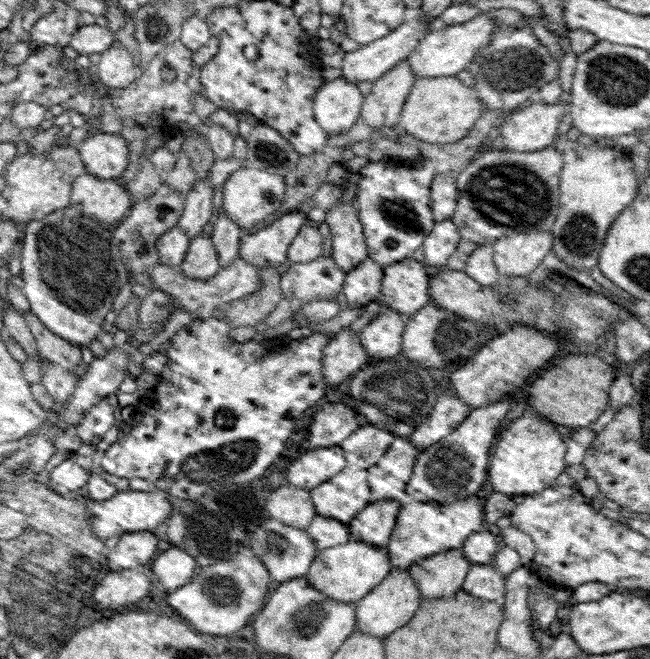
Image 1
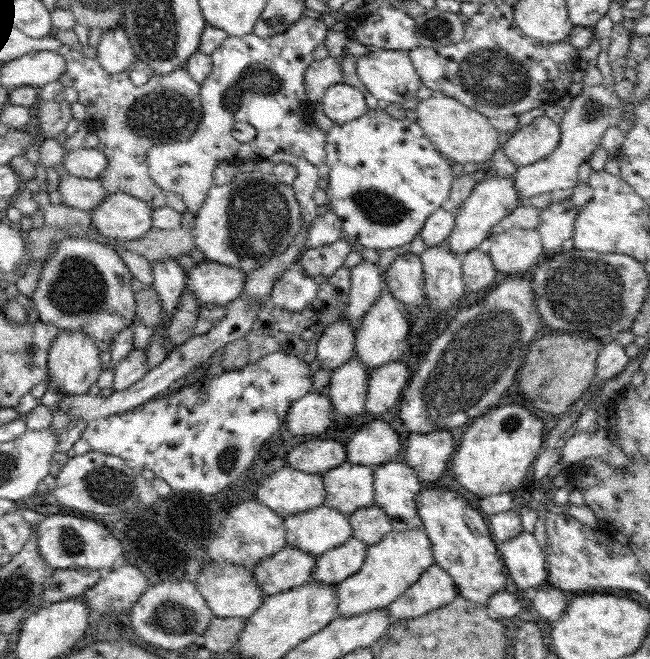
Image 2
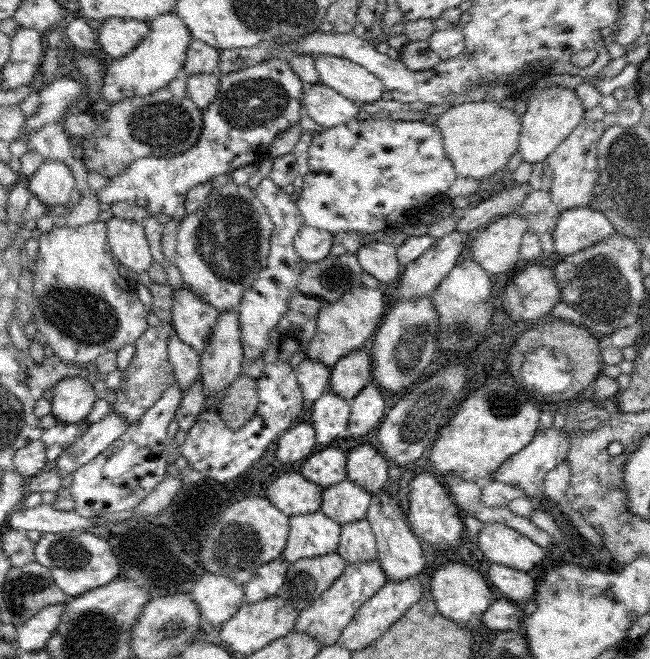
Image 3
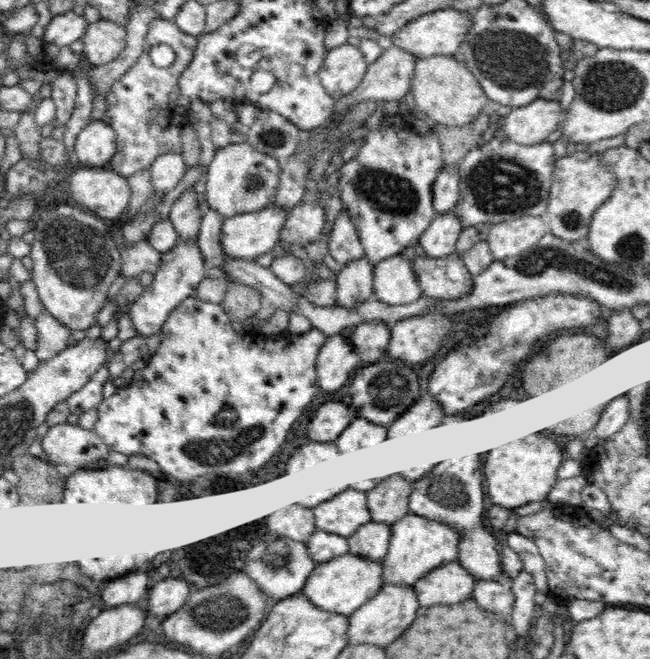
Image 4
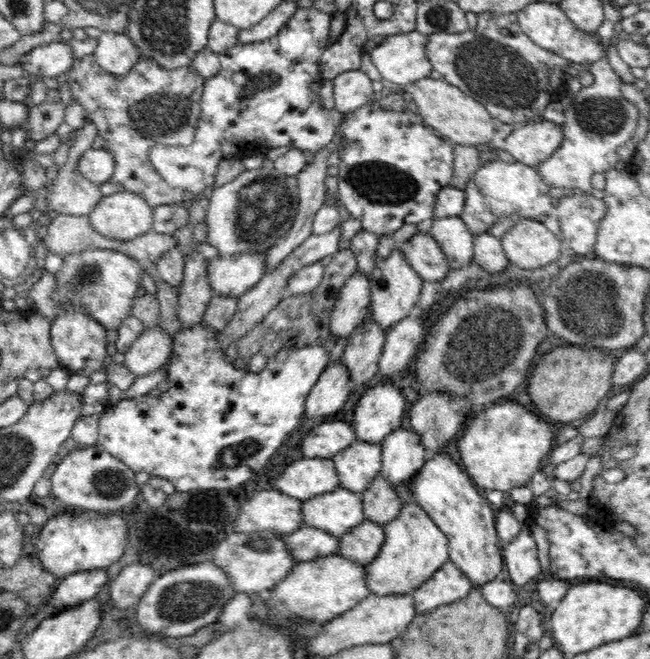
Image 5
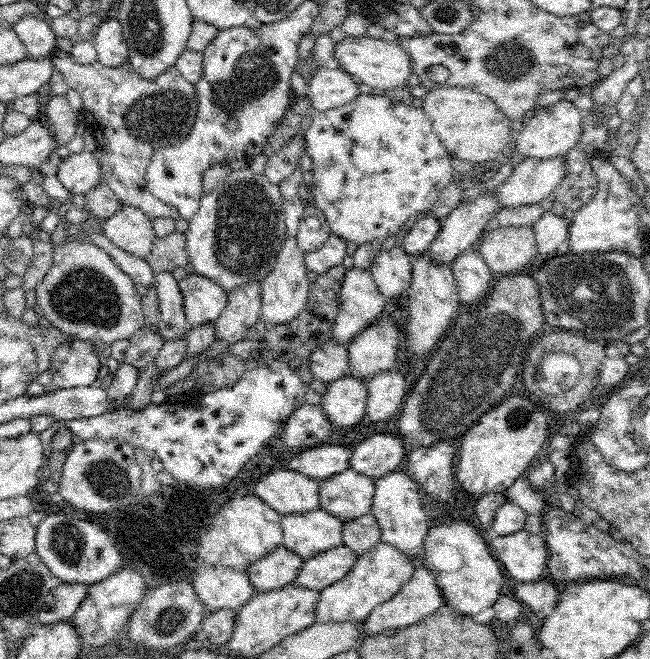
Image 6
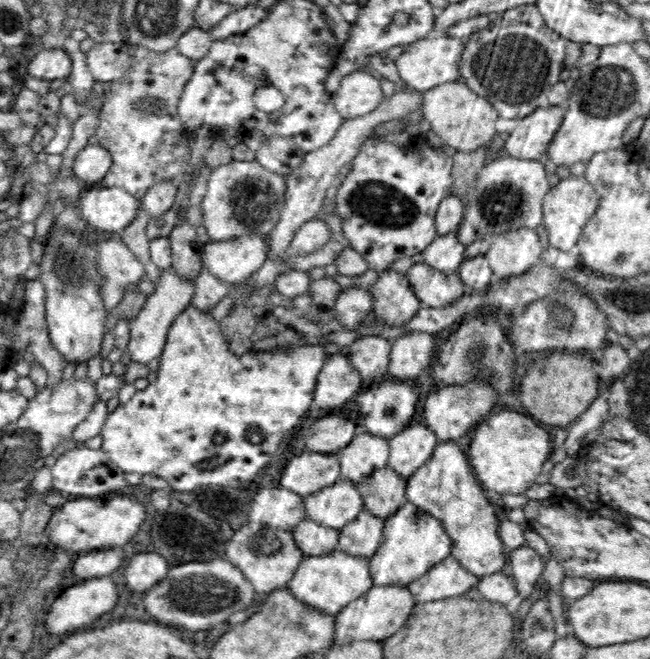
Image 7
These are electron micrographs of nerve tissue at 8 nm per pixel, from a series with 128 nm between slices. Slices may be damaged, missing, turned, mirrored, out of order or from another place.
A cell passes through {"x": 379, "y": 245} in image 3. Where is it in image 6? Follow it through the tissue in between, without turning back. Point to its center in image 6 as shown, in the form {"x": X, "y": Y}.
{"x": 391, "y": 269}

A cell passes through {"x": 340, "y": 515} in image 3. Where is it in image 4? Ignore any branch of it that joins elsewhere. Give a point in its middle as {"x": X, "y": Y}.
{"x": 360, "y": 439}

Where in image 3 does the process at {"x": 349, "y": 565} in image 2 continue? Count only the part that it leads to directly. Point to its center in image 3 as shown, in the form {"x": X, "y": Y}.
{"x": 304, "y": 581}

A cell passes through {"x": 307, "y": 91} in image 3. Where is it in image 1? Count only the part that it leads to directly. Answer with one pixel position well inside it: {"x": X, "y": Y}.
{"x": 339, "y": 104}

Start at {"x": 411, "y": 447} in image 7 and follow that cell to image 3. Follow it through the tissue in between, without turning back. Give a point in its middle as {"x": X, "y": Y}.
{"x": 399, "y": 555}

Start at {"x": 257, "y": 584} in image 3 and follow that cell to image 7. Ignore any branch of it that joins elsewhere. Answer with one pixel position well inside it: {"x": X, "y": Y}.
{"x": 311, "y": 538}

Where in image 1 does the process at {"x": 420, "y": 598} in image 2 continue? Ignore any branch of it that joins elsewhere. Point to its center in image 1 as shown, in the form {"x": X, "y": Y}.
{"x": 443, "y": 574}

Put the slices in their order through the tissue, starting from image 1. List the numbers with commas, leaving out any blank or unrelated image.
1, 4, 7, 5, 2, 6, 3

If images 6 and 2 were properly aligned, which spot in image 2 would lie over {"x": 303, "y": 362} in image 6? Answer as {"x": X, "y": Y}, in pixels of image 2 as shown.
{"x": 304, "y": 358}

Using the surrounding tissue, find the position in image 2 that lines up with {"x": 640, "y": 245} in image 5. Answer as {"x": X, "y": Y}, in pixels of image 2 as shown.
{"x": 625, "y": 241}

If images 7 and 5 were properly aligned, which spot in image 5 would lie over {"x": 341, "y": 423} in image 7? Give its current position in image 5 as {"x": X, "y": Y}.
{"x": 338, "y": 421}

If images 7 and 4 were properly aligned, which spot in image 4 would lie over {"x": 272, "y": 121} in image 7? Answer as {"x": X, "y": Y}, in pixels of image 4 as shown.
{"x": 266, "y": 104}

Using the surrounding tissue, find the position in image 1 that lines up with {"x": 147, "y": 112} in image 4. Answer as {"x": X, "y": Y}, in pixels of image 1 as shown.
{"x": 153, "y": 131}

